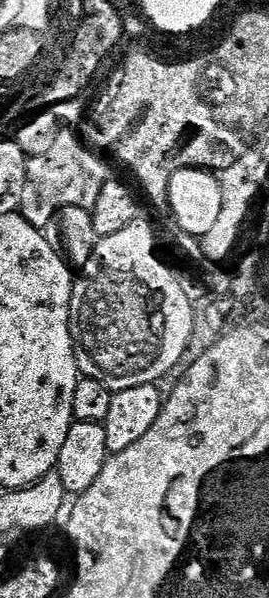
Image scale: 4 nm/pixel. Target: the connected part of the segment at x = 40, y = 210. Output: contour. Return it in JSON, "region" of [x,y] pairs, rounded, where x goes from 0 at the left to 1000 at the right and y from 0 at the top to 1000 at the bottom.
{"region":[[[227,214],[182,253],[93,273],[93,313],[71,355],[134,385],[164,386],[171,375],[227,348],[283,346],[342,353],[353,334],[368,334],[368,321],[383,321],[383,308],[398,301],[390,278],[357,264],[364,259],[290,231],[245,214]]]}

